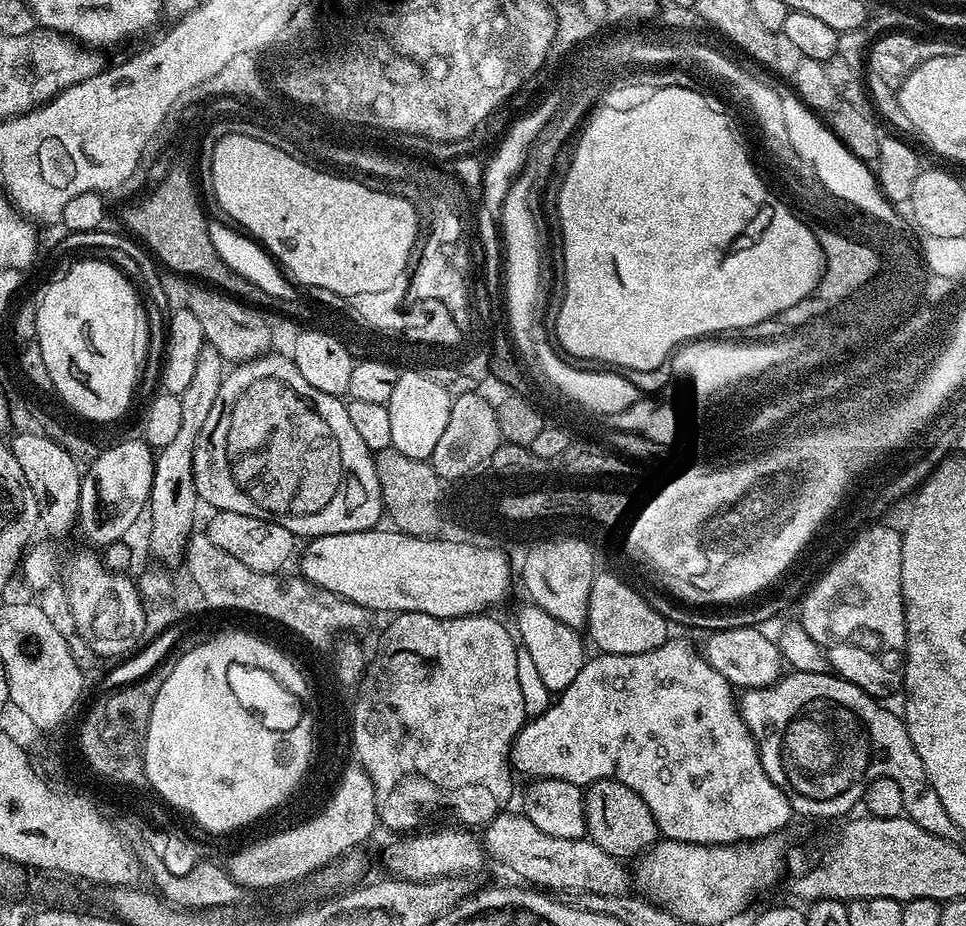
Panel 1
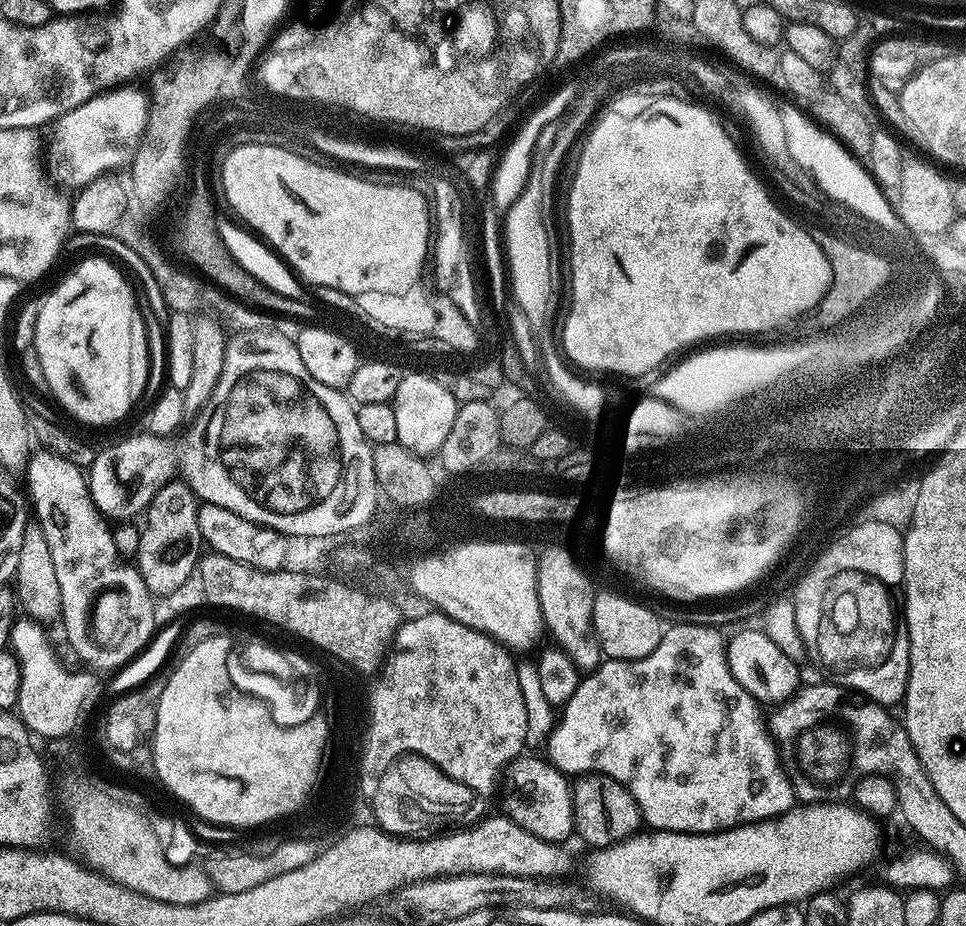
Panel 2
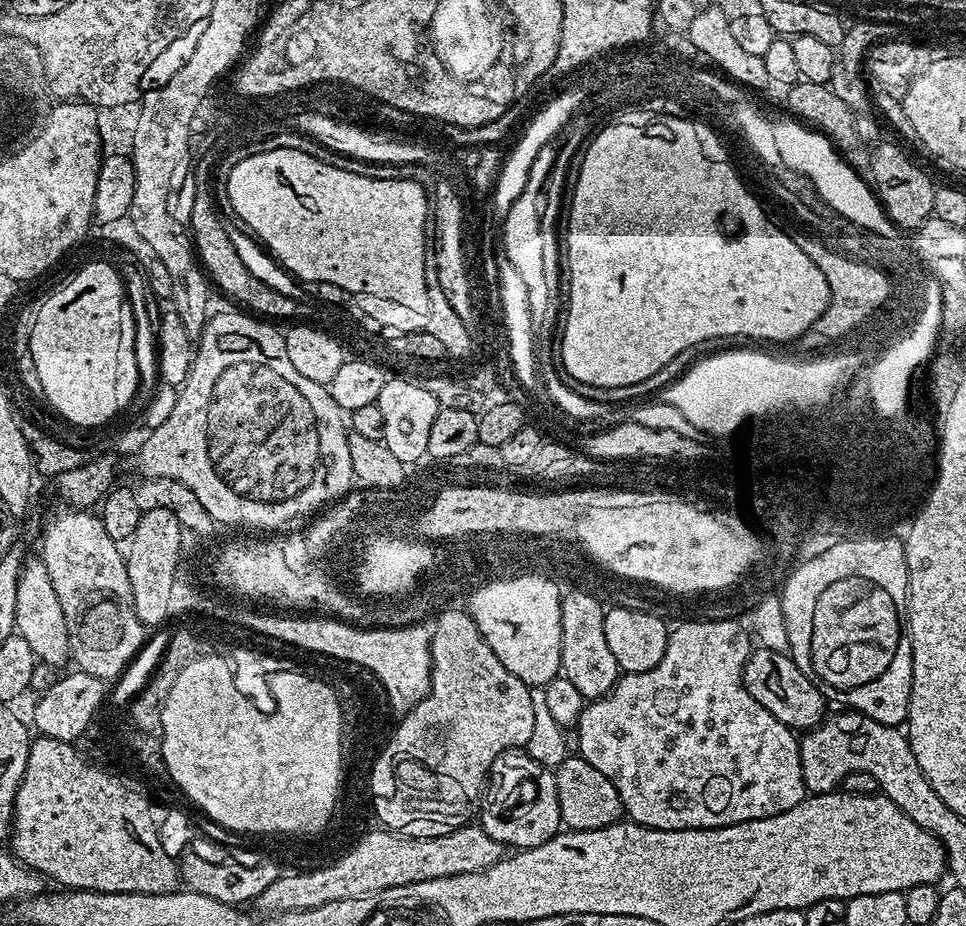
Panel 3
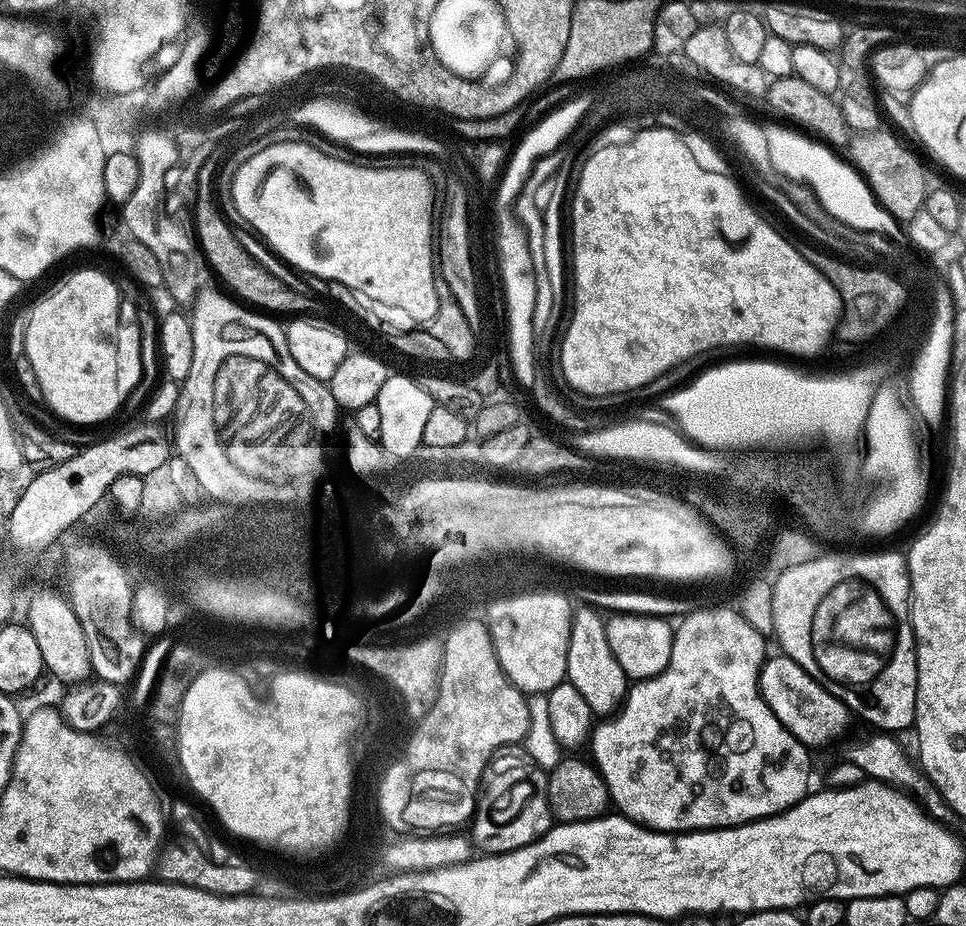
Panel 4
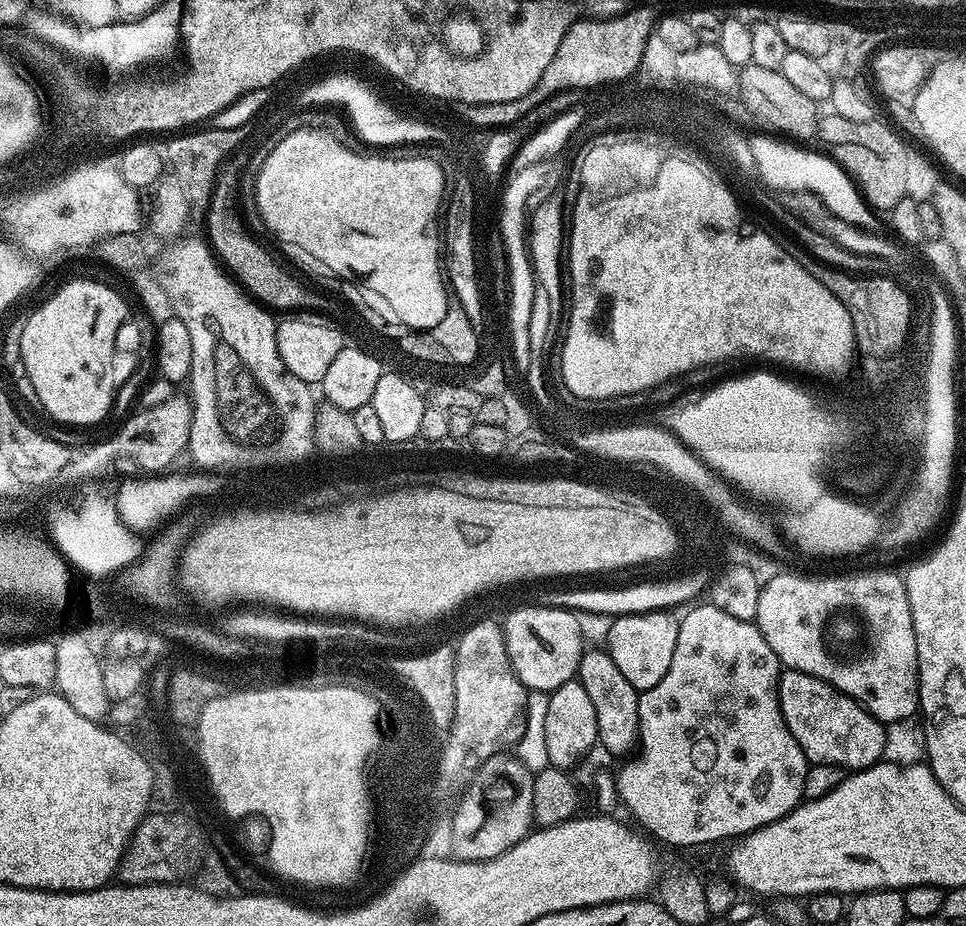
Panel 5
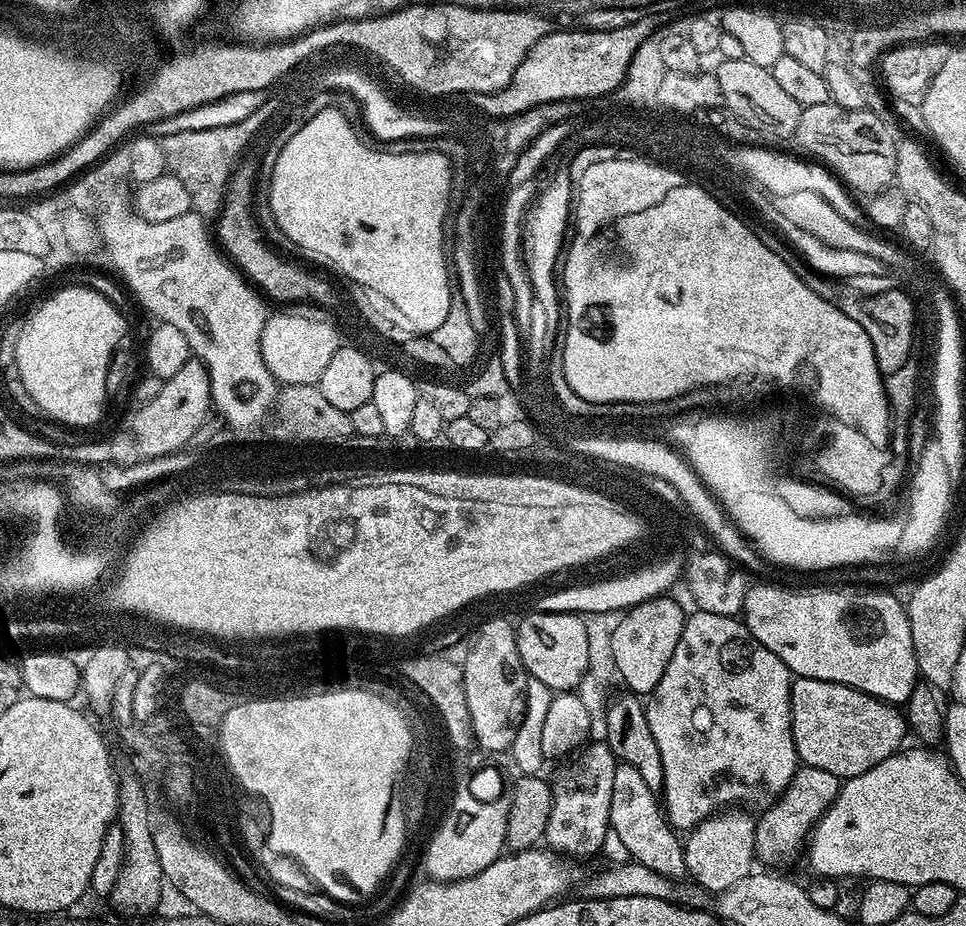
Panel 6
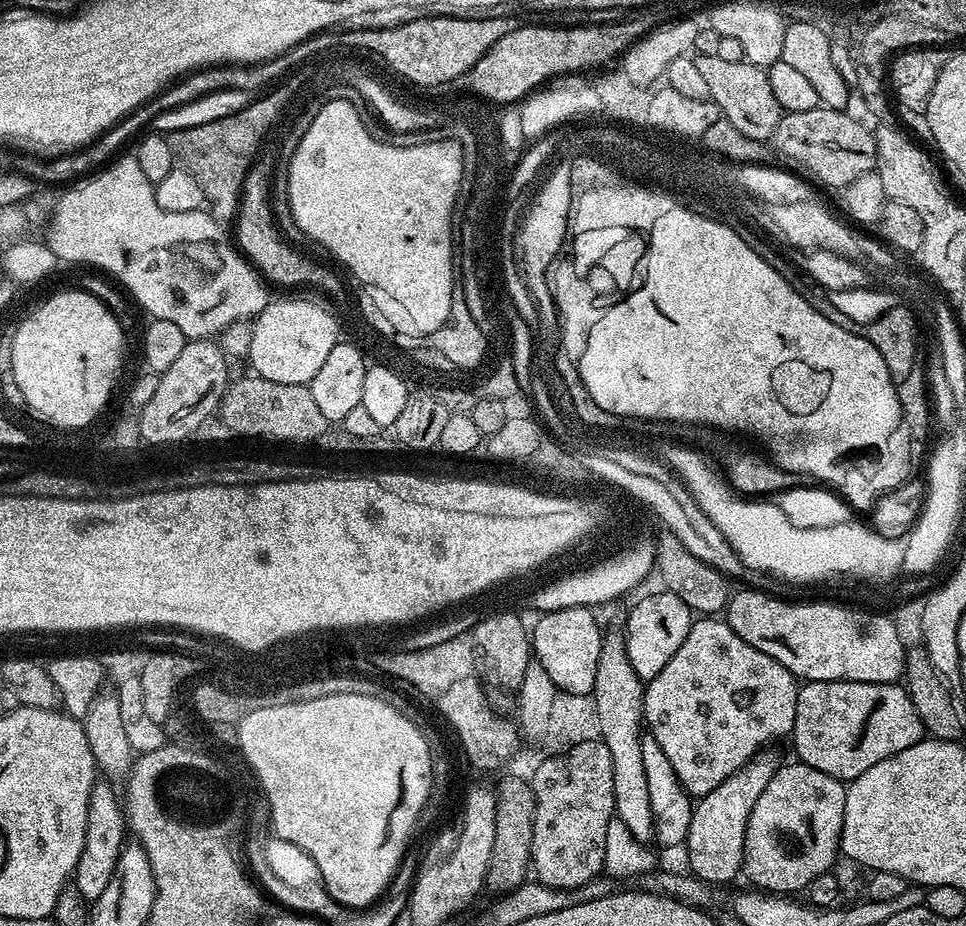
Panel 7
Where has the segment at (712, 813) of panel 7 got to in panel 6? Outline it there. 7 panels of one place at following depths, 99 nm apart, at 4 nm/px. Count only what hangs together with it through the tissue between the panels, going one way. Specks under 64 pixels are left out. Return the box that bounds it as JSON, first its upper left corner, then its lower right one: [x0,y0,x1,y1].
[684,810,756,894]

